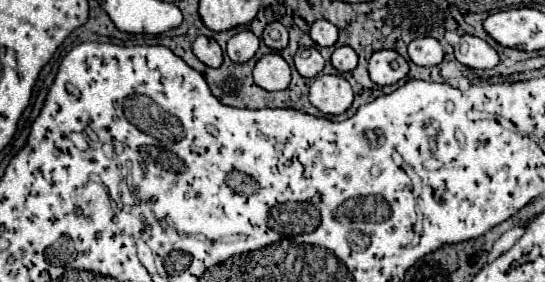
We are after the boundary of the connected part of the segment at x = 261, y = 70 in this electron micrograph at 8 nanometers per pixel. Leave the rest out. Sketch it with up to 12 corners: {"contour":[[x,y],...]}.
{"contour":[[278,52],[254,66],[254,82],[270,92],[290,84],[290,66]]}

